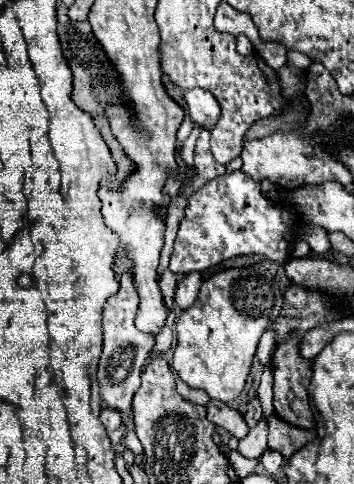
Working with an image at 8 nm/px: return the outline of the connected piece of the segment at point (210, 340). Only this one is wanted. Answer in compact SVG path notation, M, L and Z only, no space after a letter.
M262 266L228 268L218 274L212 274L202 282L196 302L190 308L186 308L176 322L178 346L174 350L172 368L190 388L204 390L212 400L220 400L220 402L236 400L246 386L246 378L250 372L252 358L256 354L258 340L262 332L266 332L272 326L272 322L282 310L282 304L284 304L284 296L280 284L276 282L274 274Z

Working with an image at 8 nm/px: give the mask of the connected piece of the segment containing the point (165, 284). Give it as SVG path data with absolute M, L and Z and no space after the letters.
M168 268L160 274L160 288L162 288L162 294L164 294L164 300L166 300L166 306L170 310L174 310L174 292L176 292L176 274L170 272Z

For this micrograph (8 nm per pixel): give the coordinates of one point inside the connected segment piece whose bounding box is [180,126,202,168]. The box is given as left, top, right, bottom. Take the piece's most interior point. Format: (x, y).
(187, 154)

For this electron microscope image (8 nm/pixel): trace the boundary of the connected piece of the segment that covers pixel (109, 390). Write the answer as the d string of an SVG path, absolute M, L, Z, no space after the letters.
M128 270L120 276L120 290L110 296L104 304L102 312L102 330L104 330L104 350L98 364L98 382L100 382L100 394L106 406L116 408L124 416L130 416L132 412L132 396L140 386L140 374L144 368L144 362L154 346L154 336L148 336L140 332L134 326L134 316L138 308L138 292L134 288L134 274Z

